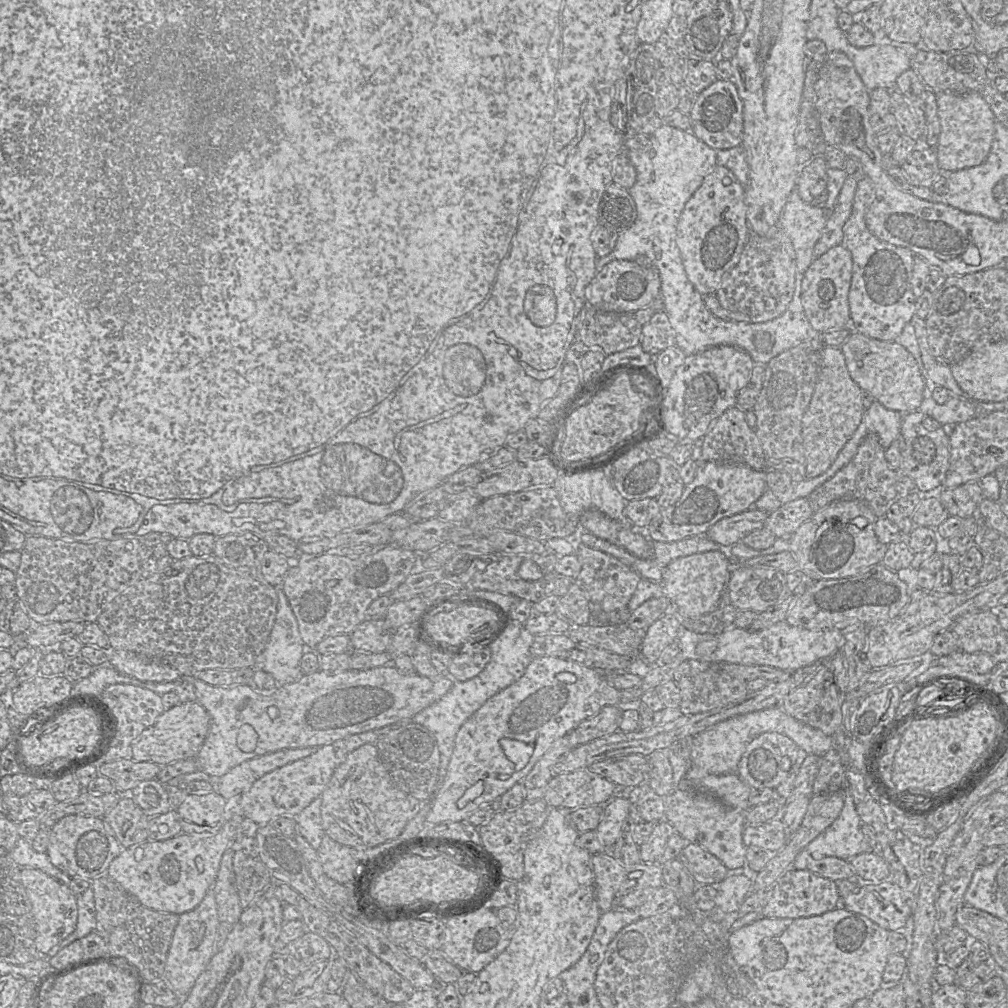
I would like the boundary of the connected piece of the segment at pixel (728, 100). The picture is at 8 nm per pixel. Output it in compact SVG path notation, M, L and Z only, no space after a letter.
M717 80L700 93L688 113L691 132L711 148L728 149L740 146L743 138L743 101L736 85L729 80Z

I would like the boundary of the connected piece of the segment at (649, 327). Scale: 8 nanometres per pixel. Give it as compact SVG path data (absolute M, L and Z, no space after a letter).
M655 312L642 329L639 345L645 352L655 355L668 347L676 346L675 343L675 332L666 312Z

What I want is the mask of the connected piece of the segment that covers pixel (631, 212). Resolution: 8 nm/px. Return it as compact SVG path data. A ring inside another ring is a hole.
M611 182L599 205L598 226L623 231L634 222L636 214L636 206L628 189Z

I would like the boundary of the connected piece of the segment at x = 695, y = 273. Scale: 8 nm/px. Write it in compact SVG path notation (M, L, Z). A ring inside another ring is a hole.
M715 166L686 202L676 227L676 244L688 280L702 296L714 293L723 275L739 261L751 236L746 214L745 185L741 184L736 176L724 166Z

